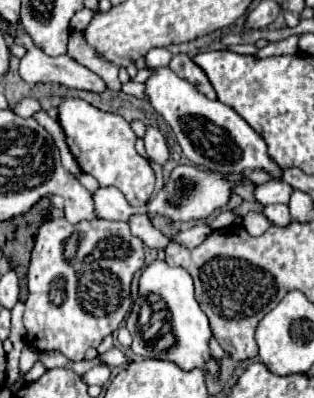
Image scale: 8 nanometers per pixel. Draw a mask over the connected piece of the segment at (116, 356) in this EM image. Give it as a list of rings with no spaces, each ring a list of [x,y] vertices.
[[[114,347],[112,351],[108,351],[108,353],[100,355],[100,359],[104,359],[110,367],[118,367],[118,365],[124,365],[124,363],[128,365],[128,363],[130,363],[130,361],[128,361],[128,357],[126,357],[120,349],[116,349],[116,347]]]

